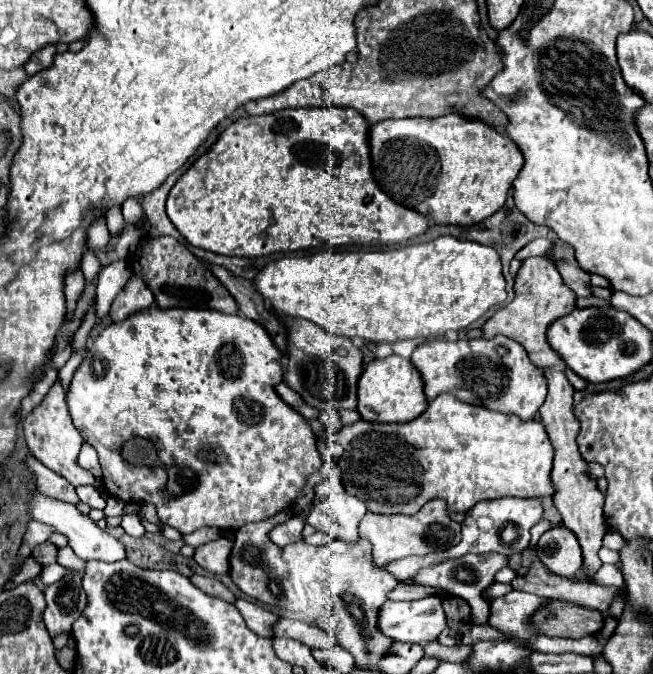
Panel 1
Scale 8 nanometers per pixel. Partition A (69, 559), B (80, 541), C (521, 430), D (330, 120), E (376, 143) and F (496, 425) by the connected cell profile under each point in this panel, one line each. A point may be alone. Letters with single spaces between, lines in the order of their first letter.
A
B
C F
D
E

